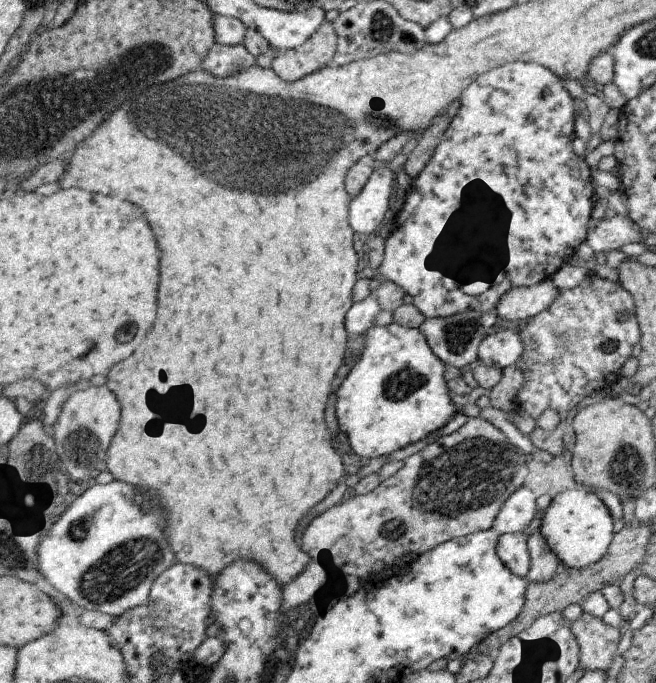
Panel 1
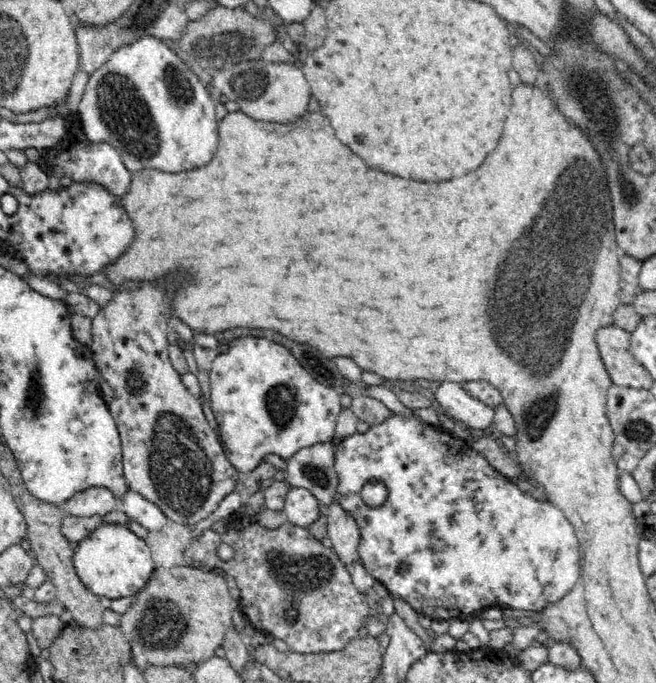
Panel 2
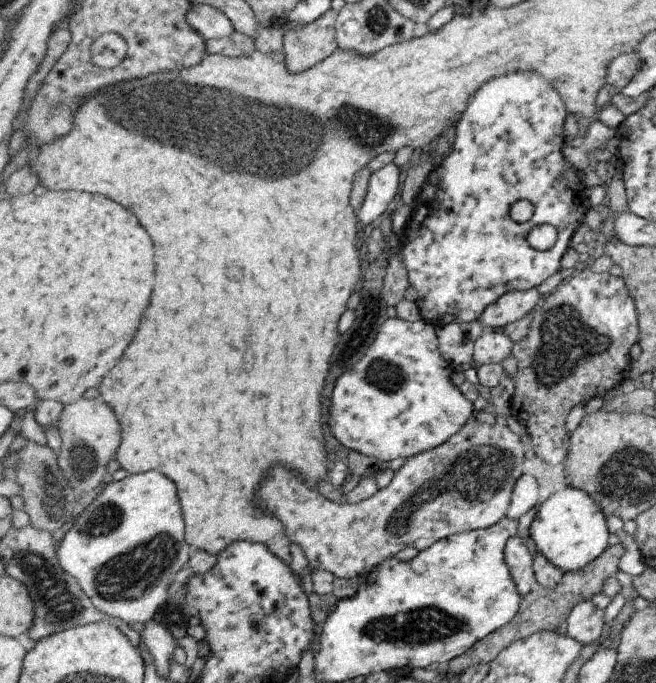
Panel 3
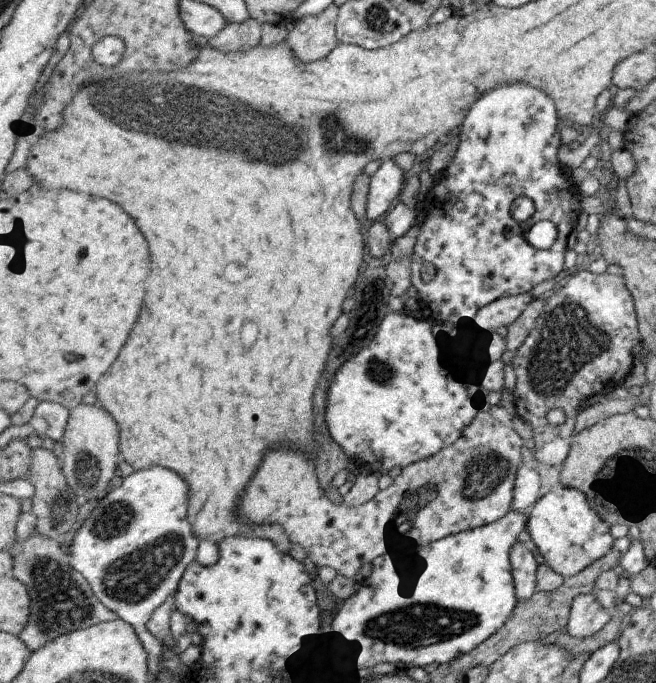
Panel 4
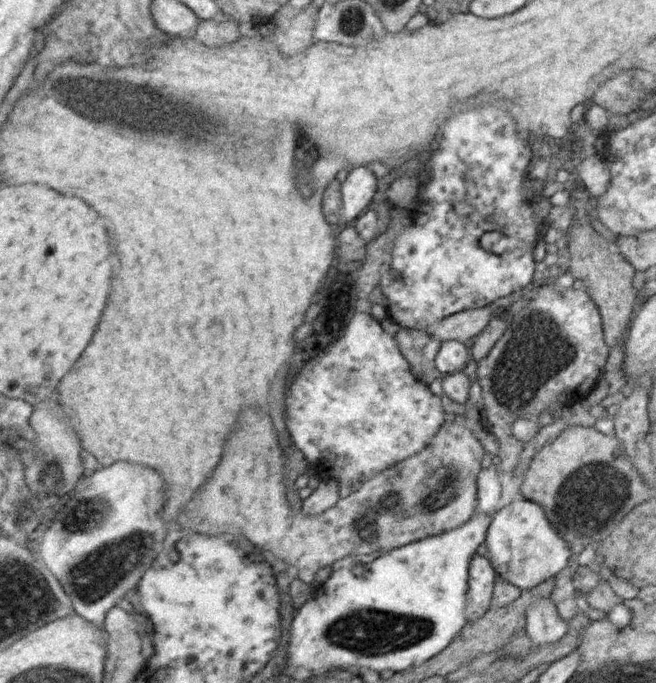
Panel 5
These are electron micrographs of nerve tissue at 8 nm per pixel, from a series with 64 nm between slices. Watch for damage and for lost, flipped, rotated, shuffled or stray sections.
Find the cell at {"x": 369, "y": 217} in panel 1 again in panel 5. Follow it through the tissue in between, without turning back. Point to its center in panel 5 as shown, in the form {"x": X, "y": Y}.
{"x": 360, "y": 189}

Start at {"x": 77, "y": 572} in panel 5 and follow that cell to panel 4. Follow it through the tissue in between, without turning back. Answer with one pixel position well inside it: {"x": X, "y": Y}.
{"x": 134, "y": 549}

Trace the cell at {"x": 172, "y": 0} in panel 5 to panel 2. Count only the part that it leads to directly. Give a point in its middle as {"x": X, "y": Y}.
{"x": 654, "y": 274}

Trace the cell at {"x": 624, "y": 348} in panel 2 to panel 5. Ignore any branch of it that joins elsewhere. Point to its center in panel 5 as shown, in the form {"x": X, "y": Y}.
{"x": 296, "y": 27}

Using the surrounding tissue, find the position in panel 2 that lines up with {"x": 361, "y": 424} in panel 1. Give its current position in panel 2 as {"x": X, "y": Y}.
{"x": 242, "y": 364}

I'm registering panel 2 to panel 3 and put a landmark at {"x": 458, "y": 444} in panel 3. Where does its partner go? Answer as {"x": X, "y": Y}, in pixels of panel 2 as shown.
{"x": 210, "y": 458}

